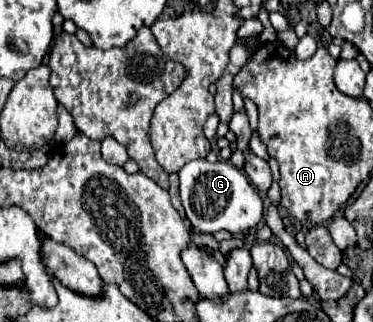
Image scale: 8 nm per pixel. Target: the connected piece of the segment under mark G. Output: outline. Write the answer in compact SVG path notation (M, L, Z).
M191 160L179 170L181 182L181 202L187 212L189 222L199 228L203 234L217 230L227 230L231 234L253 230L263 218L263 202L249 182L243 170L235 168L231 162L217 160L215 164L207 160Z

